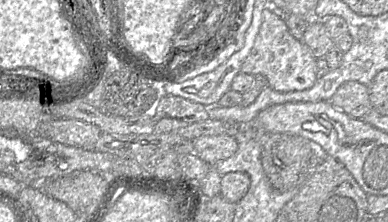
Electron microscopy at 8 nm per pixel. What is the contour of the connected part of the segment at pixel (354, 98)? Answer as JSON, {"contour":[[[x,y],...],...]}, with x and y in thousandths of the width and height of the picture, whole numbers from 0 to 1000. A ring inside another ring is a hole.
{"contour":[[[918,365],[884,374],[848,459],[866,491],[925,536],[959,491],[951,396]]]}

